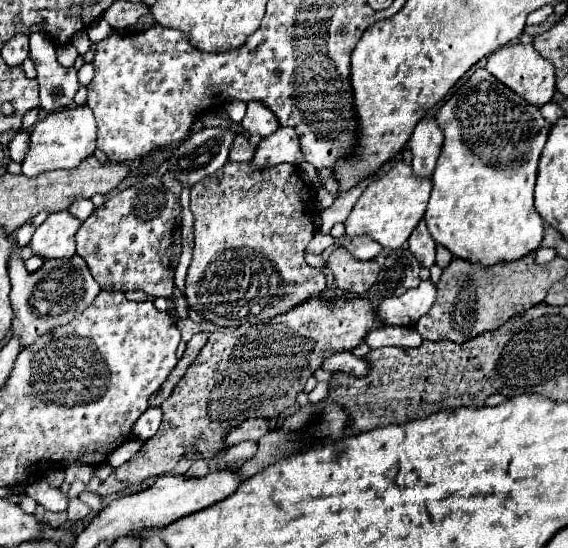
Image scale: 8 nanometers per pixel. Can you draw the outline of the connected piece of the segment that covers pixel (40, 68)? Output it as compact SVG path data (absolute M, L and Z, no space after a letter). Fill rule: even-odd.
M41 32L29 38L29 58L35 62L37 68L41 108L45 112L57 112L67 108L79 90L77 70L63 68L57 62L55 46L51 44L49 36Z

